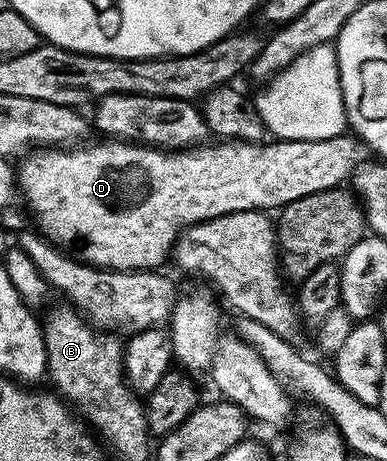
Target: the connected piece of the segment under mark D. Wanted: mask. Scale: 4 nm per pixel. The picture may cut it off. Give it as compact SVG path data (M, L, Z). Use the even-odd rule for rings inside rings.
M347 132L338 134L336 138L330 138L329 140L293 140L292 142L286 140L264 140L260 143L215 140L212 141L212 146L200 144L194 148L184 148L174 152L122 140L99 141L103 142L95 142L92 146L79 144L74 148L39 148L34 152L28 153L20 161L24 162L17 166L17 186L21 191L21 198L27 201L27 206L31 209L32 216L35 217L36 224L34 223L34 225L37 227L38 233L42 234L52 246L58 246L67 252L74 252L80 262L86 262L88 266L98 266L101 270L154 271L156 268L162 267L159 265L166 258L168 261L172 257L175 241L179 239L179 235L188 226L196 226L198 222L207 222L211 218L225 216L233 212L241 212L242 210L275 212L289 205L293 200L301 200L301 196L313 196L313 192L342 187L346 183L343 181L346 178L348 181L355 171L368 161L367 157L369 157L369 151L363 145L363 141L359 137L352 136Z

